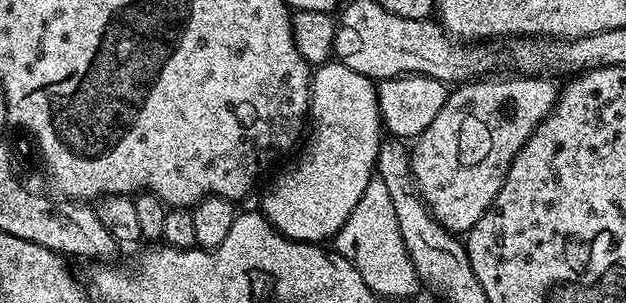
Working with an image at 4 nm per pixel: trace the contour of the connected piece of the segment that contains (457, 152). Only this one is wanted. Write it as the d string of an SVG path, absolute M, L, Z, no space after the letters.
M518 73L500 77L484 76L457 85L442 104L442 112L410 150L412 175L424 203L457 236L482 220L498 196L514 156L556 106L558 86L551 77Z

